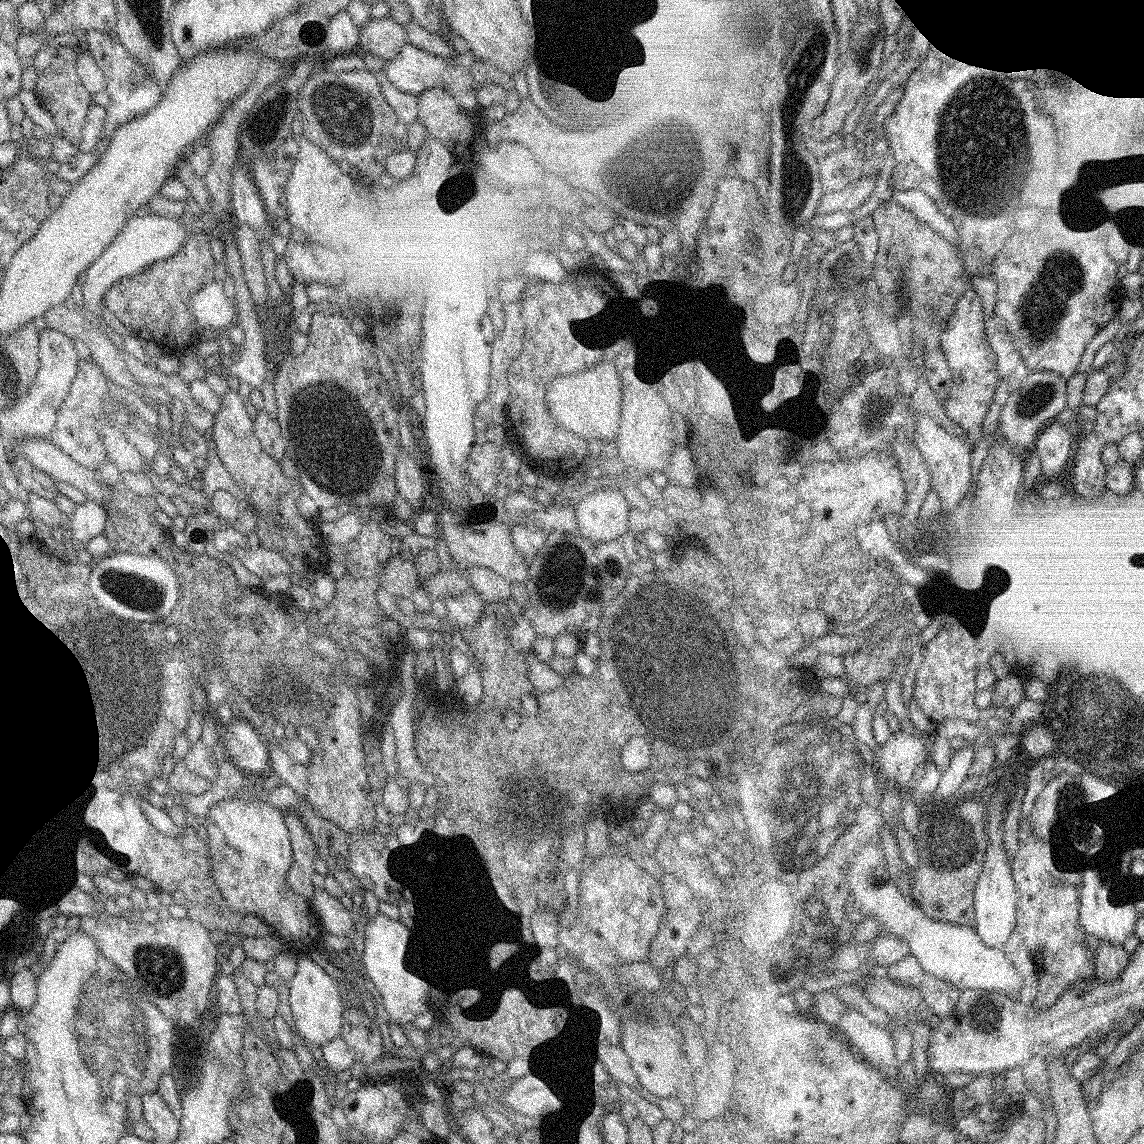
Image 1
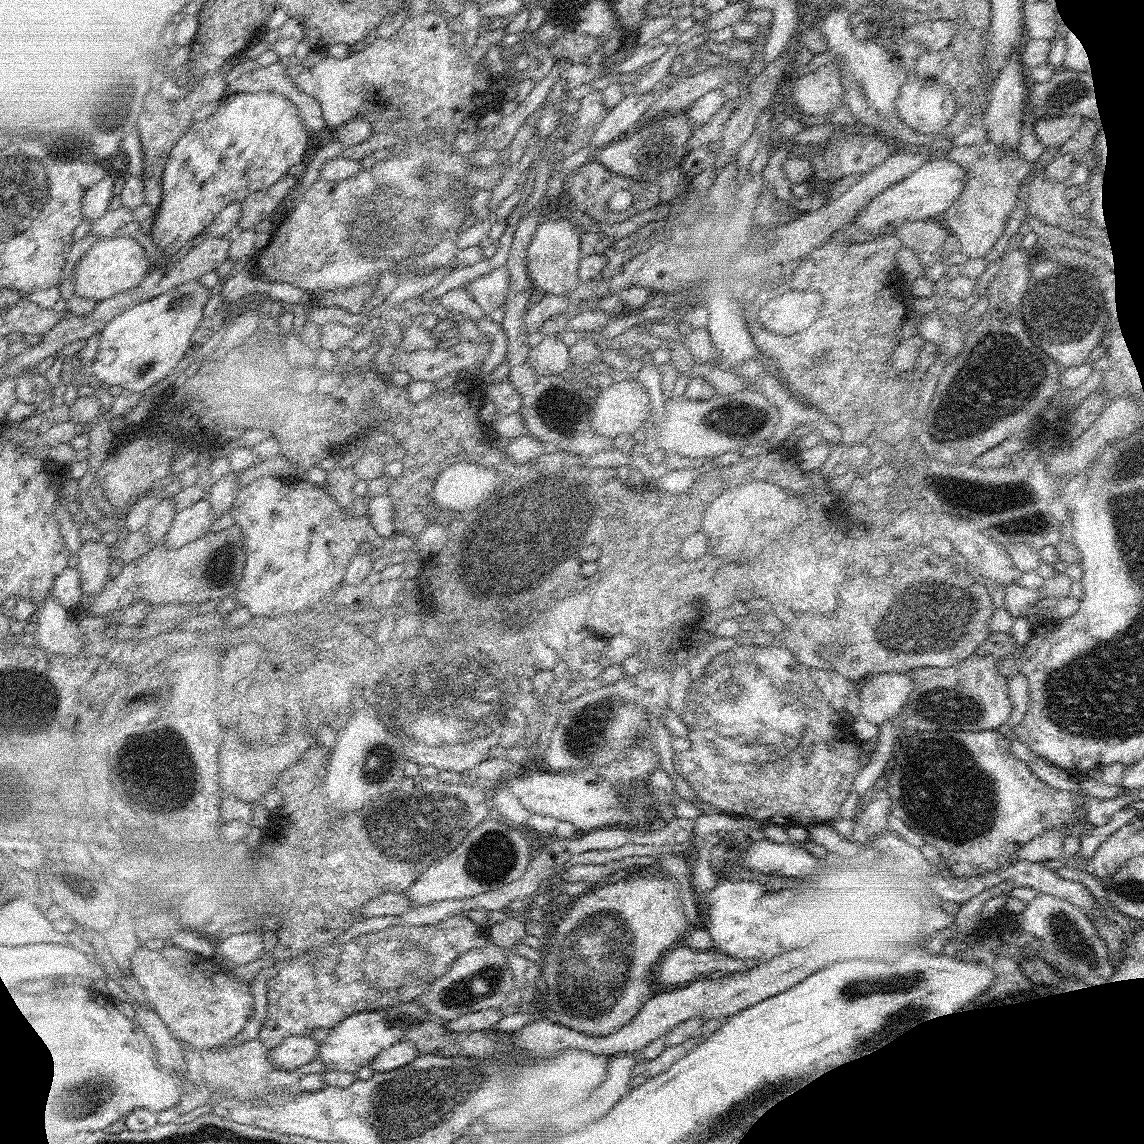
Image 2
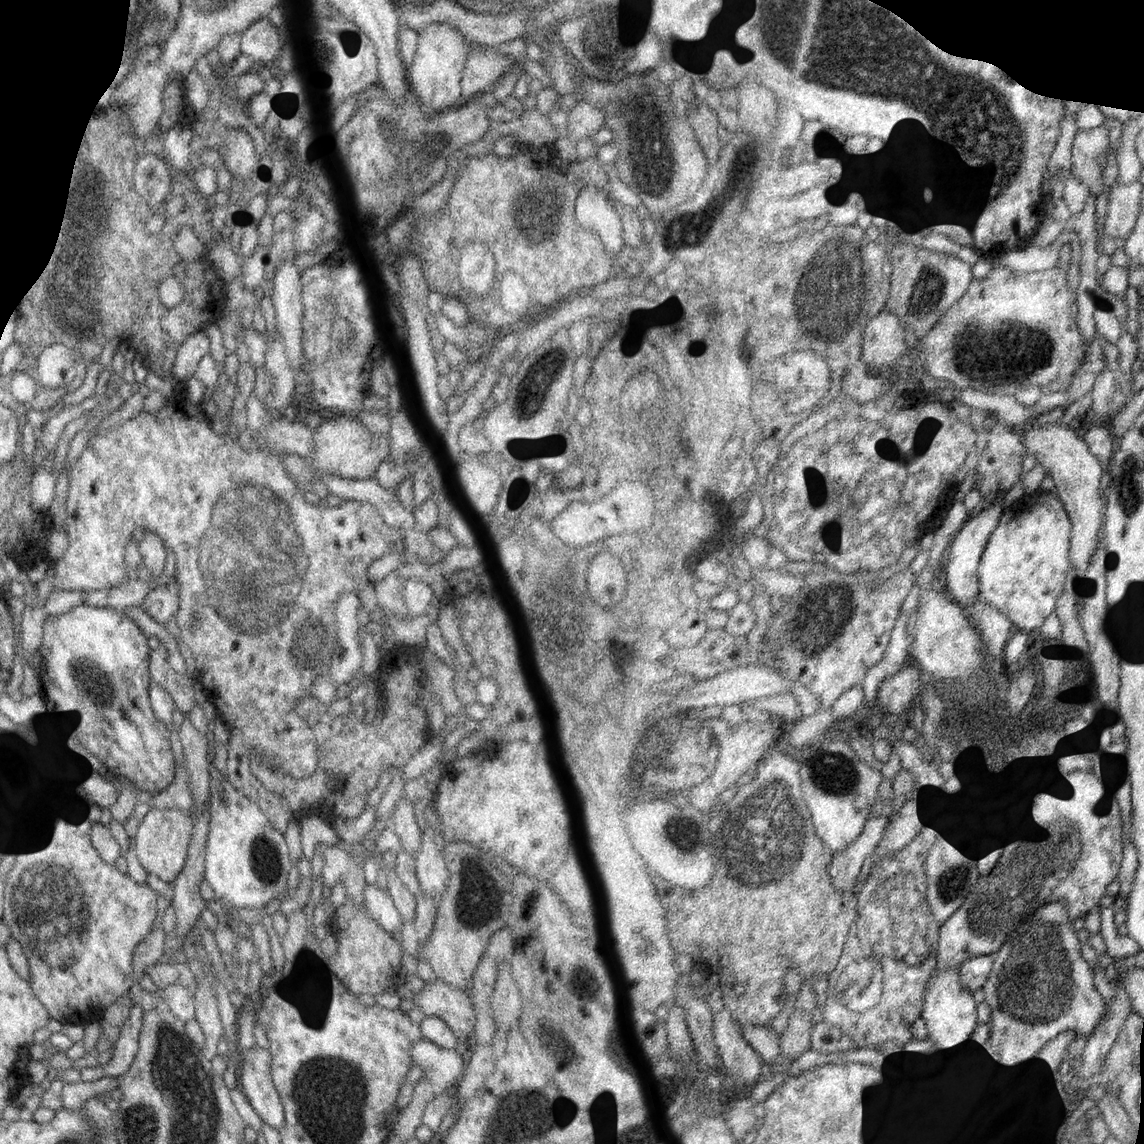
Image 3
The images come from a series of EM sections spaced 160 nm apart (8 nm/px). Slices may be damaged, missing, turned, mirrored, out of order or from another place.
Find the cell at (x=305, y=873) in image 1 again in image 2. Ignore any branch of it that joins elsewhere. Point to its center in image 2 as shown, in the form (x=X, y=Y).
(x=261, y=204)

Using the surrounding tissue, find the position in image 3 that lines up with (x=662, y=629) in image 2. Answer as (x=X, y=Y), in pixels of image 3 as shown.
(x=717, y=531)

